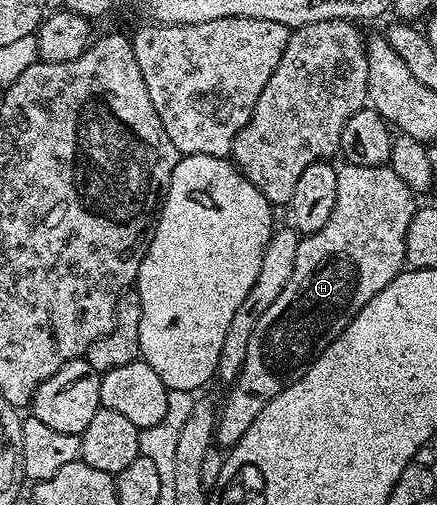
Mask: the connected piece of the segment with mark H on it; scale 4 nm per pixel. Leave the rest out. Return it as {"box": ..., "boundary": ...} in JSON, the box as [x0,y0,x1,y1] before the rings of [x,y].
{"box":[216,164,418,447],"boundary":[[[344,164],[336,175],[338,200],[334,200],[330,220],[318,232],[301,237],[290,284],[282,288],[282,296],[254,324],[250,348],[246,348],[246,364],[242,364],[242,372],[227,389],[224,410],[222,406],[216,419],[217,447],[236,446],[246,436],[246,428],[258,420],[258,412],[289,382],[301,378],[308,365],[347,328],[362,307],[405,269],[408,229],[418,209],[412,190],[389,165]]]}

